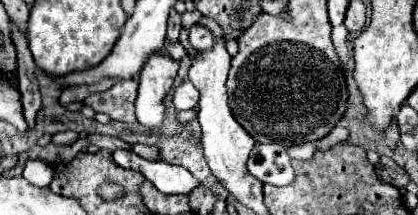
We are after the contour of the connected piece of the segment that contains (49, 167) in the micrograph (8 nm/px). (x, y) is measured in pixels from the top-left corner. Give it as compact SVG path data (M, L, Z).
M28 160L24 166L24 178L34 186L50 186L50 182L56 176L56 164L58 162L46 162L46 160Z

